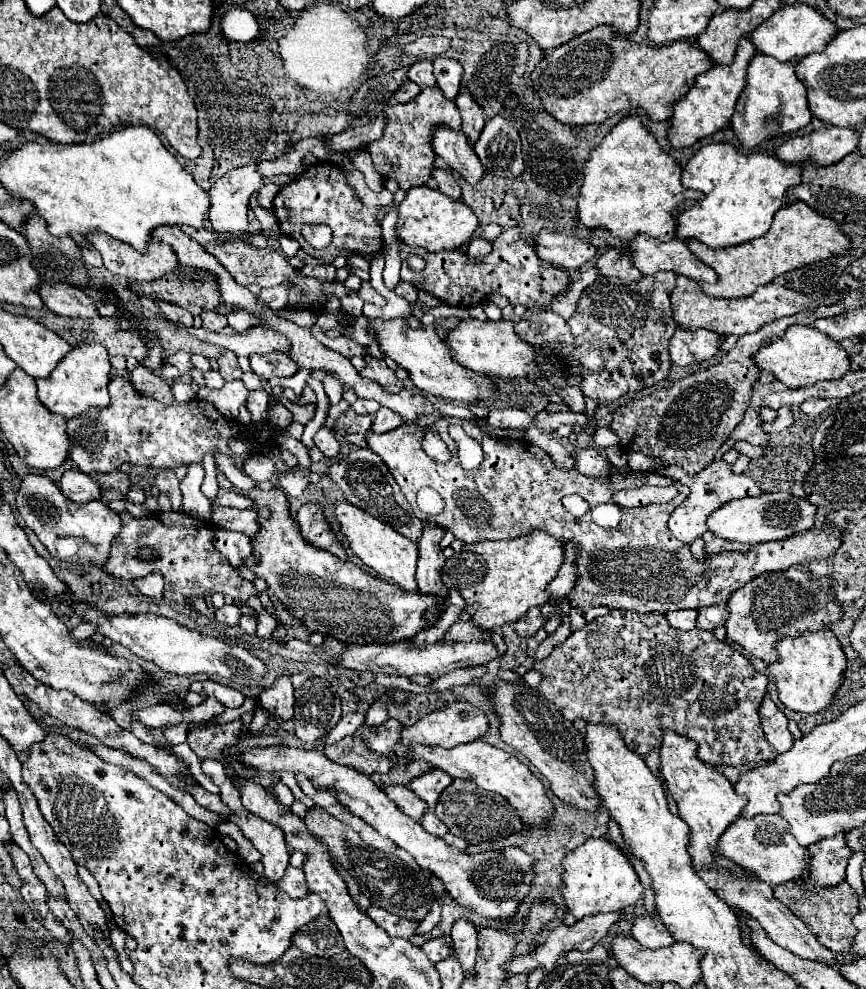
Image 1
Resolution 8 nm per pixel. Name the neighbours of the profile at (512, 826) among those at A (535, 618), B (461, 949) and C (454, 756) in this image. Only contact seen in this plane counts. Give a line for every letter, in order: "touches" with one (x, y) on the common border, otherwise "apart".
A: apart
B: apart
C: touches (495, 793)

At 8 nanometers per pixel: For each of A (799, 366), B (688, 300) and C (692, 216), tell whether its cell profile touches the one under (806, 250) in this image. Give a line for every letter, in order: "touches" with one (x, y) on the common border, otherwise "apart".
A: apart
B: touches (731, 298)
C: touches (741, 242)

